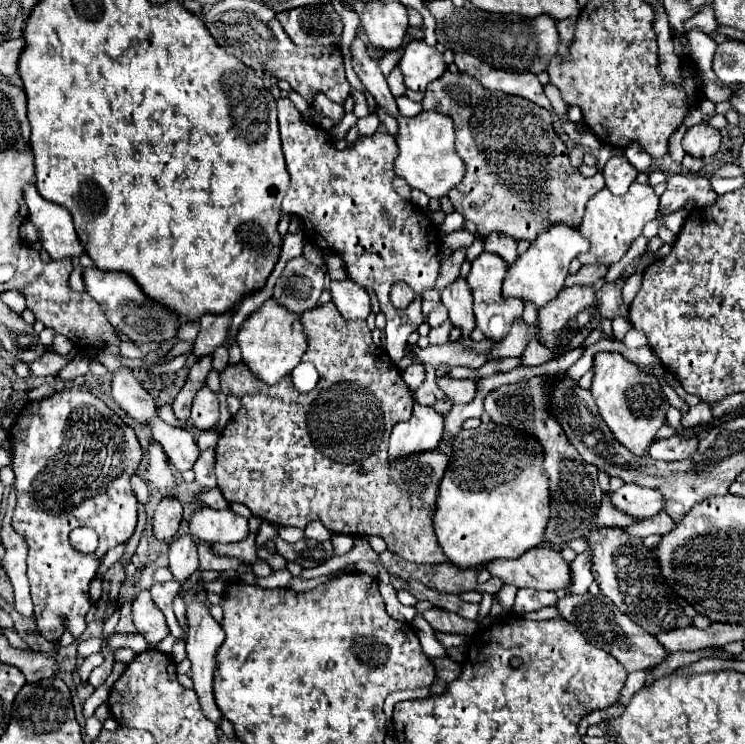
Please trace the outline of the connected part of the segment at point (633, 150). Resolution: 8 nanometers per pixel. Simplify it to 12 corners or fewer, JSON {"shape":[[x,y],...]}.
{"shape":[[638,145],[624,149],[624,155],[638,171],[648,171],[652,157]]}

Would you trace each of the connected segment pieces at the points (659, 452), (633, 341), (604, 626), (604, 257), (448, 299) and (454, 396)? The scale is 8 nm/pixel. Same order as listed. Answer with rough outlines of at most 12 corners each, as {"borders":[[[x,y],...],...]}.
{"borders":[[[674,437],[652,443],[648,453],[662,461],[688,459],[698,439]],[[632,327],[632,333],[626,333],[626,347],[636,349],[644,347],[646,335]],[[604,595],[556,601],[628,673],[670,655]],[[652,185],[588,201],[582,265],[620,261],[656,217]],[[466,279],[442,291],[450,321],[470,339],[476,329],[472,291]],[[438,377],[452,403],[470,403],[476,385],[470,379]]]}

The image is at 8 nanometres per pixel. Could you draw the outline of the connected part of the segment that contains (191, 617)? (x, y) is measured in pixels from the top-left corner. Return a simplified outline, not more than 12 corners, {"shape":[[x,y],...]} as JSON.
{"shape":[[206,589],[186,607],[186,651],[204,715],[218,725],[212,677],[222,627]]}

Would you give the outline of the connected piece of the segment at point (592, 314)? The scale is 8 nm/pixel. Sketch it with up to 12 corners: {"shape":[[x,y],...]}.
{"shape":[[590,285],[538,309],[538,341],[558,355],[602,321]]}

